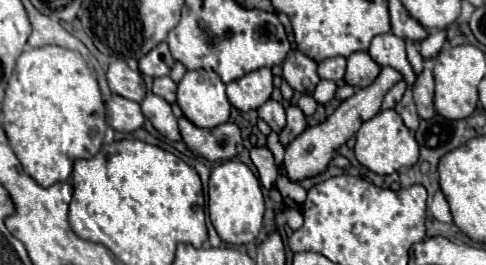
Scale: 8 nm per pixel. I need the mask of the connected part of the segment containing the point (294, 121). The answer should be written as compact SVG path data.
M291 104L291 106L287 108L287 124L285 124L285 128L279 132L279 142L287 148L305 128L307 128L307 122L305 122L303 112L301 112L295 104Z

